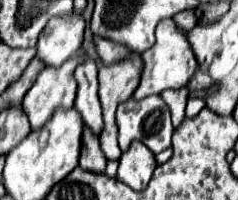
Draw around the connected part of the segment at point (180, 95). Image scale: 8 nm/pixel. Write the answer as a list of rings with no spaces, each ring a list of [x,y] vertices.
[[[187,87],[178,90],[168,89],[161,93],[164,102],[170,107],[170,111],[172,111],[172,123],[174,123],[174,127],[178,127],[178,123],[182,123],[182,119],[185,117],[188,94],[189,90]]]

